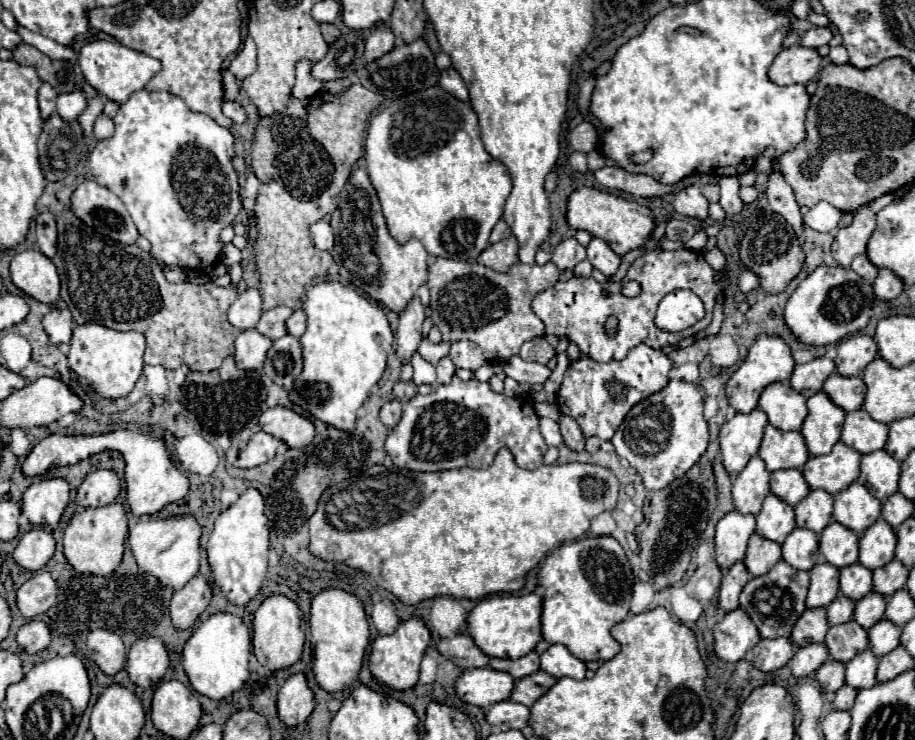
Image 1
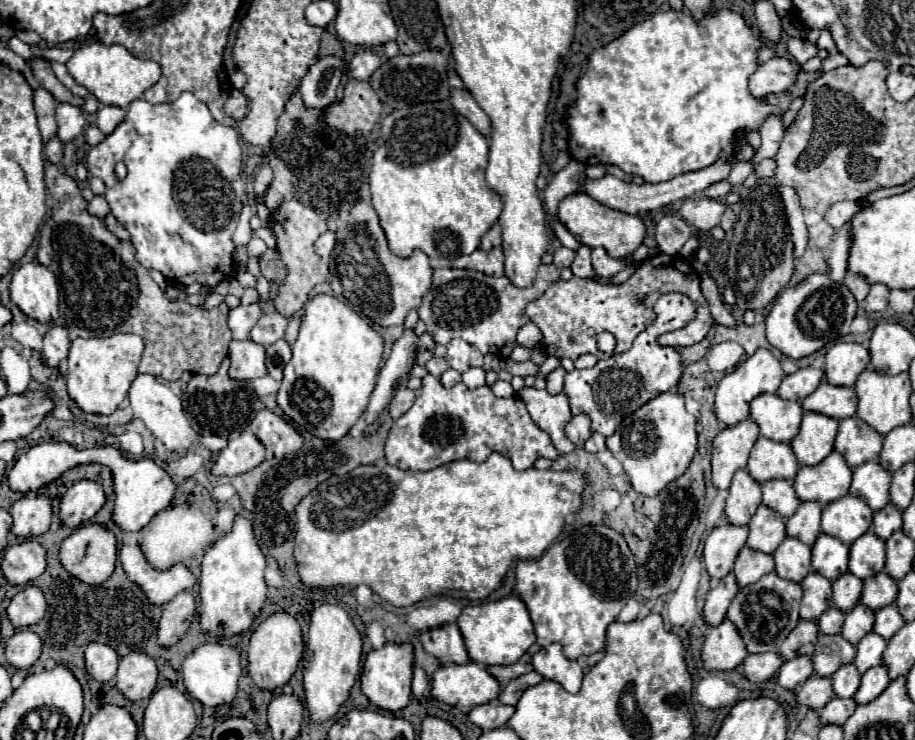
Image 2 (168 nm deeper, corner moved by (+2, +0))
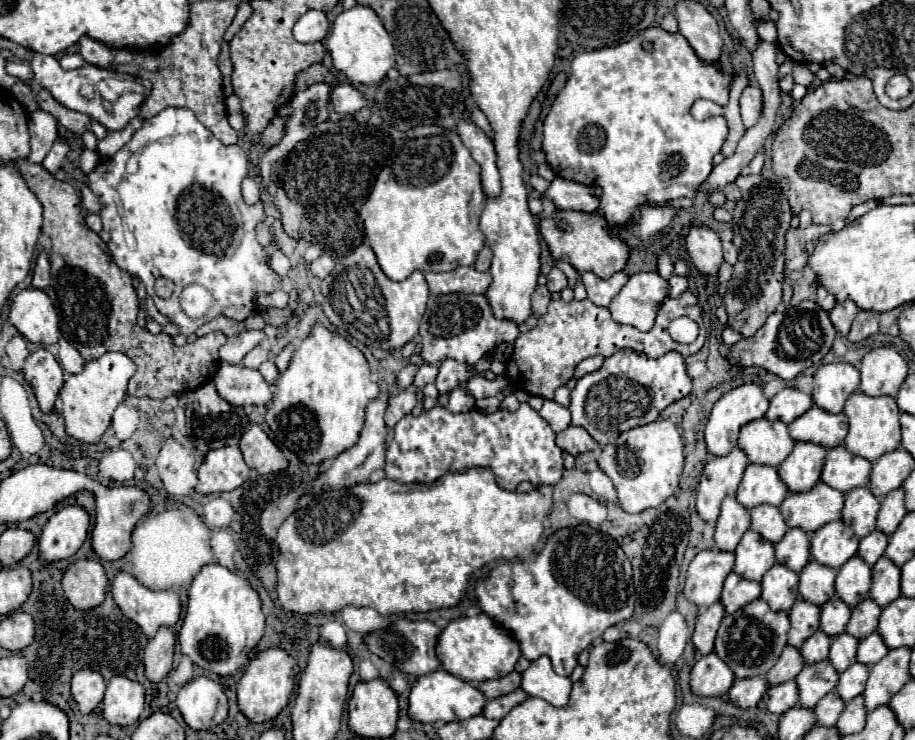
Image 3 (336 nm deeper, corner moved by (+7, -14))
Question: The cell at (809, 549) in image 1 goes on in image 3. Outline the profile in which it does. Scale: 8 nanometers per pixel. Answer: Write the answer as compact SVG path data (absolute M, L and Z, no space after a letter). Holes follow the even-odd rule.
M775 564L765 572L761 580L763 586L761 598L773 610L789 610L793 602L799 598L797 584L799 584L797 572L789 570L785 564Z

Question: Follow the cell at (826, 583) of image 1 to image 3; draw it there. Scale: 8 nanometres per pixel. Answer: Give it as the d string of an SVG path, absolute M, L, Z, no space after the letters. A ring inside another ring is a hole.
M797 600L793 608L789 610L791 618L791 630L789 630L789 644L795 648L801 648L801 644L819 630L819 618L821 608L817 604L809 604L809 600Z

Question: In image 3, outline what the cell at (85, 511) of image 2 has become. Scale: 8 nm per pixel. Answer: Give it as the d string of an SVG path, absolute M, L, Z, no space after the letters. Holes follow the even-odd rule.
M65 506L57 510L43 526L39 538L41 562L55 562L73 556L87 538L89 514L83 506Z

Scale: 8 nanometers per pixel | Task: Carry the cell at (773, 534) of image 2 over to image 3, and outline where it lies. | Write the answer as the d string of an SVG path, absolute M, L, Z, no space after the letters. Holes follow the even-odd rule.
M747 530L735 548L735 572L749 578L761 580L761 576L775 564L775 548L769 540L761 540L757 532Z

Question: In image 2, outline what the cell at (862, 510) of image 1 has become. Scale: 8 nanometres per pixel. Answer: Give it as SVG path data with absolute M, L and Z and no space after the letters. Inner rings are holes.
M852 494L830 502L822 510L822 532L838 538L844 544L852 544L856 538L866 534L872 526L874 512Z

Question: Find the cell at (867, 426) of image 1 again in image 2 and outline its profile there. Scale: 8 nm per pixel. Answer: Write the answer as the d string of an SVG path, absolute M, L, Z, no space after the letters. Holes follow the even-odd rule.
M846 418L840 422L834 452L842 454L846 464L850 468L856 468L864 462L878 460L878 454L882 450L882 436L874 432L866 422L860 418Z

